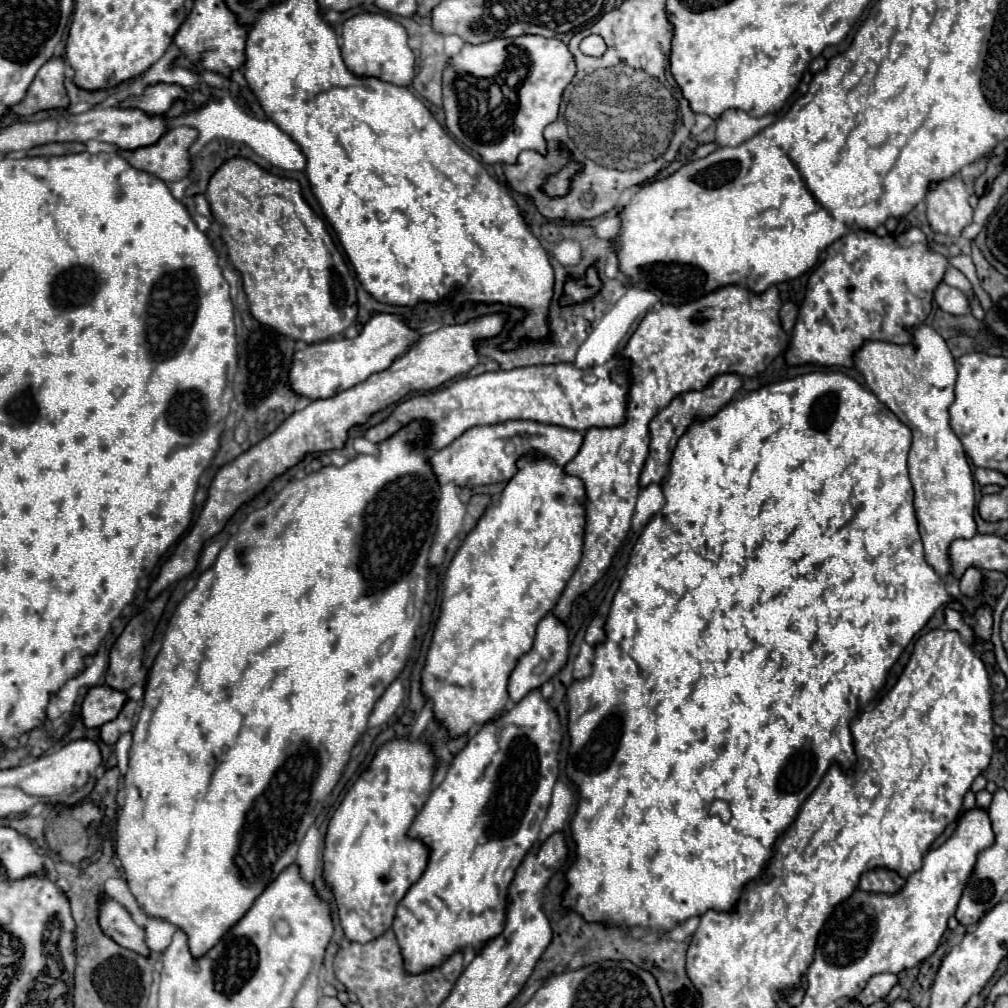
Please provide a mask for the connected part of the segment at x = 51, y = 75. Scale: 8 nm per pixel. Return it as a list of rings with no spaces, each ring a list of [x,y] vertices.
[[[61,58],[49,60],[37,72],[25,100],[13,108],[13,114],[33,116],[43,110],[65,110],[69,106],[69,98],[63,88],[63,70],[65,64]]]

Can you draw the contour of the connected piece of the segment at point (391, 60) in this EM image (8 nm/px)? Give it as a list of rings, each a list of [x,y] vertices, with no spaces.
[[[357,14],[343,24],[343,62],[359,78],[379,78],[395,86],[411,86],[415,78],[415,54],[407,44],[405,28],[383,14]]]

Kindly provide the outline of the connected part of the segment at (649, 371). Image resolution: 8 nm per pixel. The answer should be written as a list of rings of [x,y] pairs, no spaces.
[[[725,286],[683,306],[661,306],[651,310],[639,322],[639,328],[621,352],[633,362],[627,422],[617,428],[587,430],[579,454],[565,466],[565,474],[577,476],[585,484],[587,524],[583,536],[583,558],[553,610],[557,620],[569,620],[573,600],[587,592],[607,572],[617,548],[631,528],[639,496],[639,474],[649,454],[647,426],[651,418],[679,396],[679,392],[705,388],[707,380],[711,380],[715,372],[739,372],[739,376],[747,378],[761,374],[789,342],[789,336],[781,328],[779,310],[781,298],[775,286],[763,294],[751,294],[741,286]]]

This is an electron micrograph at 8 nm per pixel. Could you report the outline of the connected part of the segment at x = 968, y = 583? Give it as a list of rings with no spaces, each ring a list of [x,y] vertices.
[[[969,568],[965,574],[963,574],[963,578],[961,578],[961,592],[965,594],[965,596],[975,596],[977,592],[979,592],[979,588],[981,588],[981,582],[983,582],[983,576],[981,576],[981,572],[977,570],[977,568]]]

